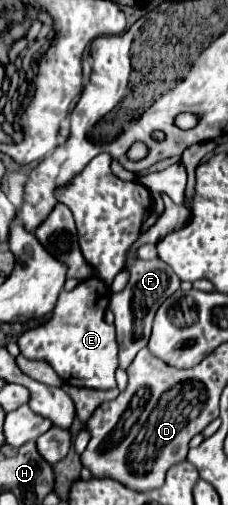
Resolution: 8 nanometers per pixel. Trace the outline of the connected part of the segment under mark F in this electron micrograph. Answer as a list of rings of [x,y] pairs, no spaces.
[[[130,253],[126,269],[130,269],[130,281],[124,287],[124,291],[114,293],[112,301],[110,301],[110,309],[116,317],[116,341],[120,347],[118,361],[120,361],[122,369],[128,369],[128,365],[132,363],[136,353],[142,347],[146,347],[146,343],[150,339],[152,319],[154,319],[154,313],[160,307],[160,303],[180,287],[178,275],[162,259],[142,261],[142,259],[132,259],[132,253]]]

